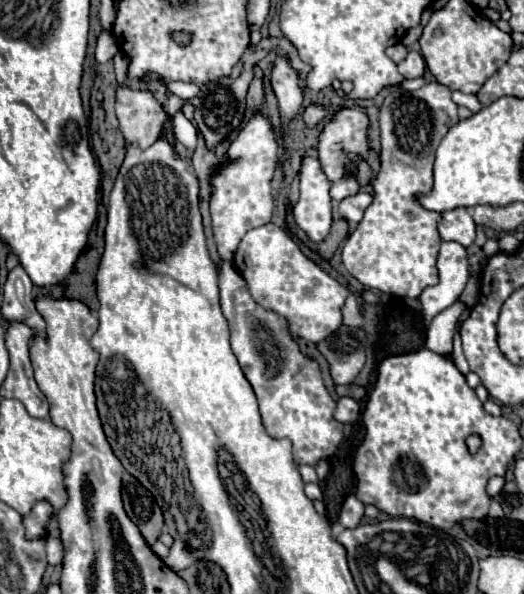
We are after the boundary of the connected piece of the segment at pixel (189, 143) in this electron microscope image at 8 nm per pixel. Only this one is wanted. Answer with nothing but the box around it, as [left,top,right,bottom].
[171,110,197,148]

